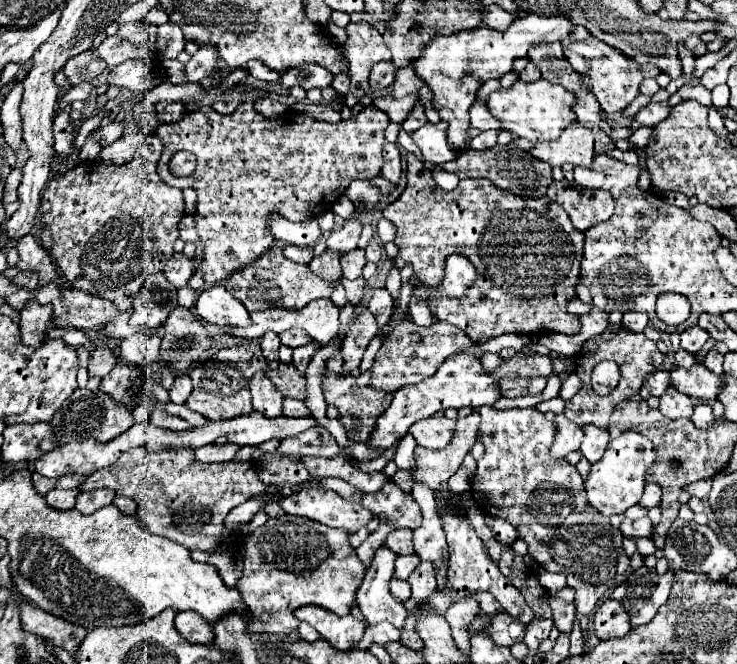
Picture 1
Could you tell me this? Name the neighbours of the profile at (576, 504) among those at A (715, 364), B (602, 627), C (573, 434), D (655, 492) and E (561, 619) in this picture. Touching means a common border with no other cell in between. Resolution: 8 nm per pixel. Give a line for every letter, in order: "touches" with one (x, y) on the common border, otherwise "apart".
A: apart
B: touches (599, 603)
C: touches (552, 442)
D: apart
E: touches (575, 610)

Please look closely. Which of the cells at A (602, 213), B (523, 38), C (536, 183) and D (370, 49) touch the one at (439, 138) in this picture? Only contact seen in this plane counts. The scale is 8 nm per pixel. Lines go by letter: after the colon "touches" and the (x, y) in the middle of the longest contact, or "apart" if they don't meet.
A: apart
B: touches (448, 142)
C: touches (450, 160)
D: apart

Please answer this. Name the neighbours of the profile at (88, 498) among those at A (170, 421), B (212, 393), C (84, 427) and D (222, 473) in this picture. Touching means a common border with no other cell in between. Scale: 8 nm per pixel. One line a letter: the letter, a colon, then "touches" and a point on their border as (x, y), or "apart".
A: apart
B: apart
C: apart
D: touches (100, 487)

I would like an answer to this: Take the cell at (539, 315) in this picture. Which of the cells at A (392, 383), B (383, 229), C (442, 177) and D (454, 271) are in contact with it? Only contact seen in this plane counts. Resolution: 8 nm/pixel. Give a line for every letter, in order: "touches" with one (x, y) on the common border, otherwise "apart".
A: touches (459, 328)
B: touches (393, 224)
C: touches (440, 186)
D: touches (442, 275)

